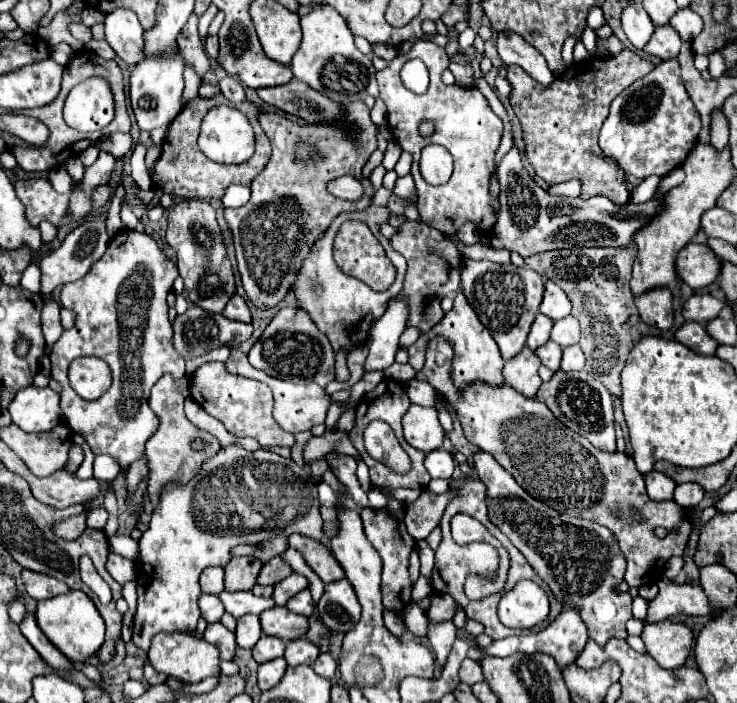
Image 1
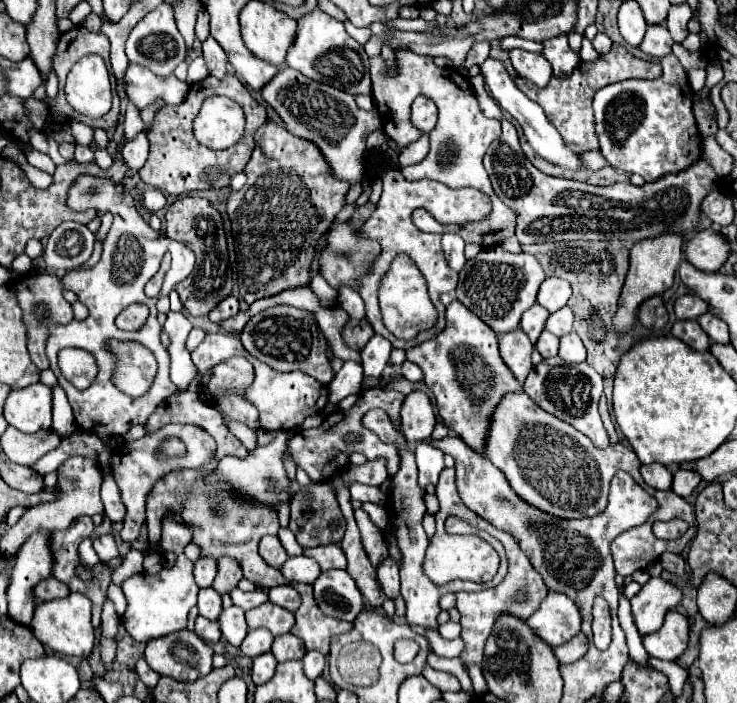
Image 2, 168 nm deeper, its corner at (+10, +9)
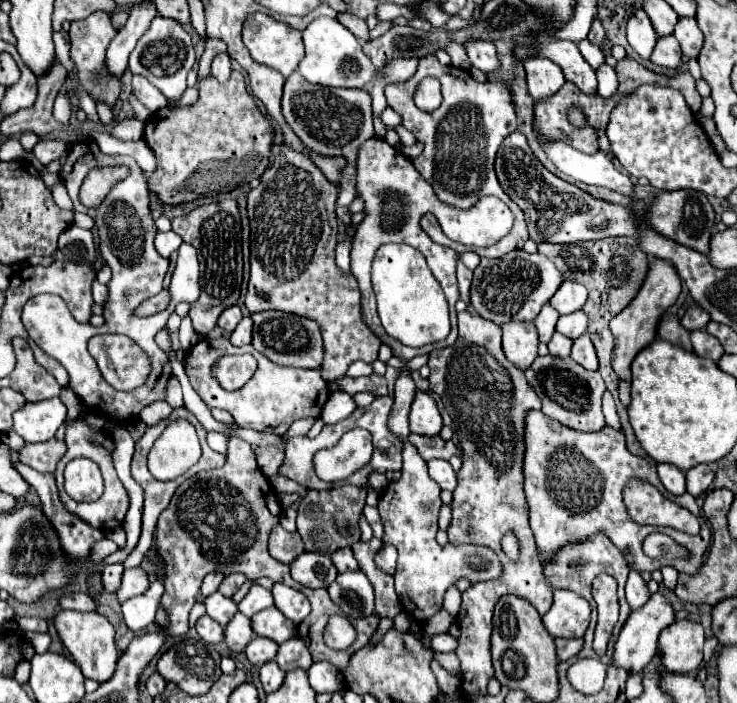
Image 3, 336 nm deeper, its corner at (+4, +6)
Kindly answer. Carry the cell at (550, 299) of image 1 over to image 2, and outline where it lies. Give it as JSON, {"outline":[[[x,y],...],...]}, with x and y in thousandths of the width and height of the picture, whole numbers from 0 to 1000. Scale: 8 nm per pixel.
{"outline":[[[749,393],[749,395],[741,395],[735,401],[733,415],[730,415],[730,432],[735,432],[744,444],[754,444],[754,441],[768,435],[773,421],[776,421],[773,404],[763,395]]]}

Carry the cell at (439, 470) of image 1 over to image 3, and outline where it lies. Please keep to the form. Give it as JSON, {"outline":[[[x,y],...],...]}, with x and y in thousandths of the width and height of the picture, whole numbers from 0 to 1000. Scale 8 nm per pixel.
{"outline":[[[602,653],[581,656],[581,676],[583,676],[583,681],[589,681],[597,690],[597,696],[613,698],[619,693],[619,676],[616,676],[611,659]]]}

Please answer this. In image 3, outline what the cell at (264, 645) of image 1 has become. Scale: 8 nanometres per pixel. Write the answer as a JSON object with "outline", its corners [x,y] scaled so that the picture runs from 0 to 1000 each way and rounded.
{"outline":[[[345,906],[339,915],[336,915],[336,920],[331,923],[331,929],[334,929],[334,935],[339,937],[339,943],[345,943],[345,946],[358,946],[358,943],[364,943],[366,937],[372,937],[374,935],[374,929],[377,929],[377,915],[372,915],[372,912],[361,912],[358,906]]]}

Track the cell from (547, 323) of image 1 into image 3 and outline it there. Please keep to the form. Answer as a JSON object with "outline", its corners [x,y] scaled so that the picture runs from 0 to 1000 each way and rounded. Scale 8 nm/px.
{"outline":[[[738,434],[735,442],[730,445],[730,451],[725,454],[725,462],[730,468],[730,479],[733,479],[733,488],[744,488],[749,474],[754,471],[754,457],[757,457],[760,445],[754,440],[749,440],[746,434]]]}

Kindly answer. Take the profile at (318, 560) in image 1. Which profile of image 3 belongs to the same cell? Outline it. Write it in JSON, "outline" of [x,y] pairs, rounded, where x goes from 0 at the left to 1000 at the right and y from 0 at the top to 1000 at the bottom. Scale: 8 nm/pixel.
{"outline":[[[475,778],[459,781],[459,787],[448,787],[448,795],[453,798],[453,807],[459,809],[459,815],[467,815],[467,812],[483,812],[483,809],[486,809],[486,798],[480,795]]]}

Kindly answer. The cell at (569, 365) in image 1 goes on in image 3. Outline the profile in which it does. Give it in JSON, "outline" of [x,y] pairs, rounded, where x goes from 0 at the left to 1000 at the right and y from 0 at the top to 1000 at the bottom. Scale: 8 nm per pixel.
{"outline":[[[790,477],[784,482],[779,482],[779,491],[776,491],[776,505],[773,505],[782,516],[787,516],[792,525],[803,525],[809,528],[811,525],[811,511],[809,511],[809,499],[806,499],[806,491],[801,485],[798,477]]]}

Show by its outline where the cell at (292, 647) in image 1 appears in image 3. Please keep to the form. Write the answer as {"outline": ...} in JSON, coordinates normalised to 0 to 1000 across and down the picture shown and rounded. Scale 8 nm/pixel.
{"outline":[[[399,906],[399,909],[380,917],[377,932],[374,932],[374,943],[380,946],[383,954],[396,954],[402,949],[418,952],[423,946],[423,935],[421,935],[415,915],[410,909]]]}

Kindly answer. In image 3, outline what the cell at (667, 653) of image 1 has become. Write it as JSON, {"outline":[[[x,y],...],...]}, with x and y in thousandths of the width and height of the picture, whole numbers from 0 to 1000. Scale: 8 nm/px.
{"outline":[[[915,883],[893,909],[893,935],[898,949],[915,957],[934,957],[953,943],[955,895],[942,883]]]}

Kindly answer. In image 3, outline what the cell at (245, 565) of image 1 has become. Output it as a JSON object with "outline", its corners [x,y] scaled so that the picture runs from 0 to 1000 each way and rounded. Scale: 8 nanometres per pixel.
{"outline":[[[326,815],[307,818],[307,821],[304,821],[304,826],[299,829],[296,841],[299,841],[301,846],[307,846],[307,849],[315,849],[315,846],[320,844],[320,838],[323,838],[331,826],[334,826],[334,821],[331,821],[331,818],[326,818]]]}

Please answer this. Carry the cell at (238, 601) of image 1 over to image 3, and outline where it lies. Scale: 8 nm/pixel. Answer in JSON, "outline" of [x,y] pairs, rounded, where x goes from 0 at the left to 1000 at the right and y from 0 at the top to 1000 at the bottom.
{"outline":[[[345,829],[345,832],[339,835],[339,841],[334,844],[334,849],[323,858],[323,866],[326,866],[326,872],[331,872],[334,878],[342,878],[342,875],[347,875],[350,869],[364,866],[364,863],[369,863],[369,861],[372,861],[372,858],[369,858],[369,844]]]}

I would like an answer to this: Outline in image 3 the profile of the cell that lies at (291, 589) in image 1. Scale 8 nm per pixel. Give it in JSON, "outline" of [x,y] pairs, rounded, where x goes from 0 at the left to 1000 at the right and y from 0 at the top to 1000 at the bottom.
{"outline":[[[434,787],[404,789],[393,804],[393,815],[396,815],[399,826],[404,826],[407,832],[421,835],[421,838],[445,835],[459,818],[448,792],[434,789]]]}

